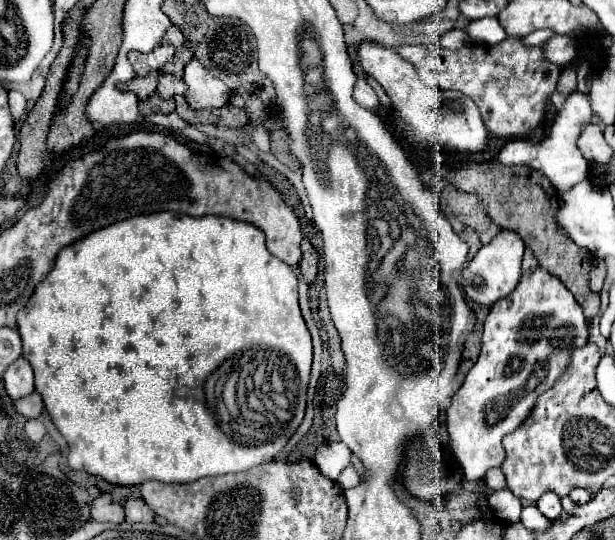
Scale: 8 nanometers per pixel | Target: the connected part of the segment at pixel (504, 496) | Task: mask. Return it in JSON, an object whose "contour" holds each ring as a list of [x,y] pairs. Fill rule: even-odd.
{"contour":[[[510,490],[492,492],[488,500],[490,500],[490,506],[496,510],[498,518],[502,518],[506,522],[518,522],[520,520],[522,504],[520,504],[520,500]]]}

